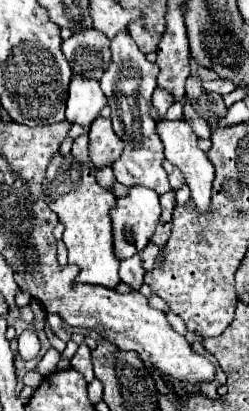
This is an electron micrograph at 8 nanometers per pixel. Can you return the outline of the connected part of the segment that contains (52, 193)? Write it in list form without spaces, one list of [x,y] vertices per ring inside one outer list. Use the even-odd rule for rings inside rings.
[[[60,152],[52,156],[46,168],[42,190],[46,204],[54,208],[58,220],[66,226],[62,240],[68,248],[68,262],[80,266],[82,270],[76,282],[116,288],[116,284],[120,282],[118,276],[120,262],[114,256],[112,222],[110,222],[110,210],[116,204],[116,196],[96,182],[94,172],[86,164],[74,160],[72,156],[62,156]]]

